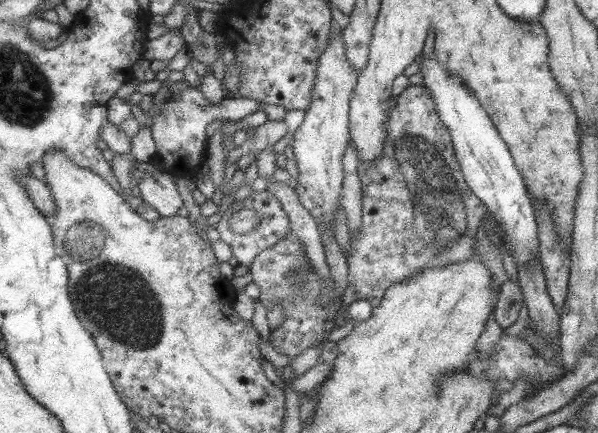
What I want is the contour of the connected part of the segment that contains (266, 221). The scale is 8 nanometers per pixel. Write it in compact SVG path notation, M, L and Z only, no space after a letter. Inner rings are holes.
M266 190L261 193L252 193L242 201L235 201L231 209L226 210L222 219L218 222L217 230L221 234L221 240L231 248L232 255L237 258L238 264L250 268L259 253L265 251L267 248L275 247L279 241L285 238L286 234L288 234L287 232L290 230L290 219L286 211L282 208L282 203ZM244 207L256 210L256 213L260 216L259 224L250 232L251 234L236 235L230 230L229 221L232 217L232 211L239 211Z

